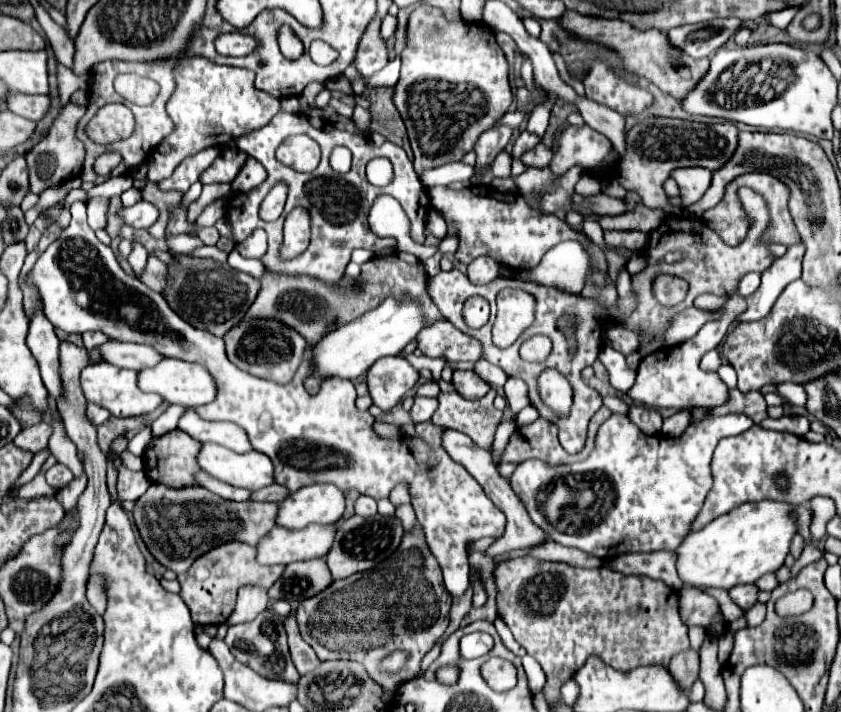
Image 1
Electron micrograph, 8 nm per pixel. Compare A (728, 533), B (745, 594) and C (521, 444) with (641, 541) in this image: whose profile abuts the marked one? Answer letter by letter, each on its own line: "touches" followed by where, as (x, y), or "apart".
A: touches (682, 540)
B: apart
C: touches (576, 460)

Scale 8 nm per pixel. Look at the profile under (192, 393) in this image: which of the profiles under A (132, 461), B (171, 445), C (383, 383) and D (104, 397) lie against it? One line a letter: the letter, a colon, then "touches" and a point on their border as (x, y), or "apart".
A: apart
B: apart
C: apart
D: touches (146, 390)

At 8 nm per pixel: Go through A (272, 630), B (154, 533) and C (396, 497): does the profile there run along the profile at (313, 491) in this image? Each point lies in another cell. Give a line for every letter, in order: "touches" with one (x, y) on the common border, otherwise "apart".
A: apart
B: touches (276, 514)
C: apart

